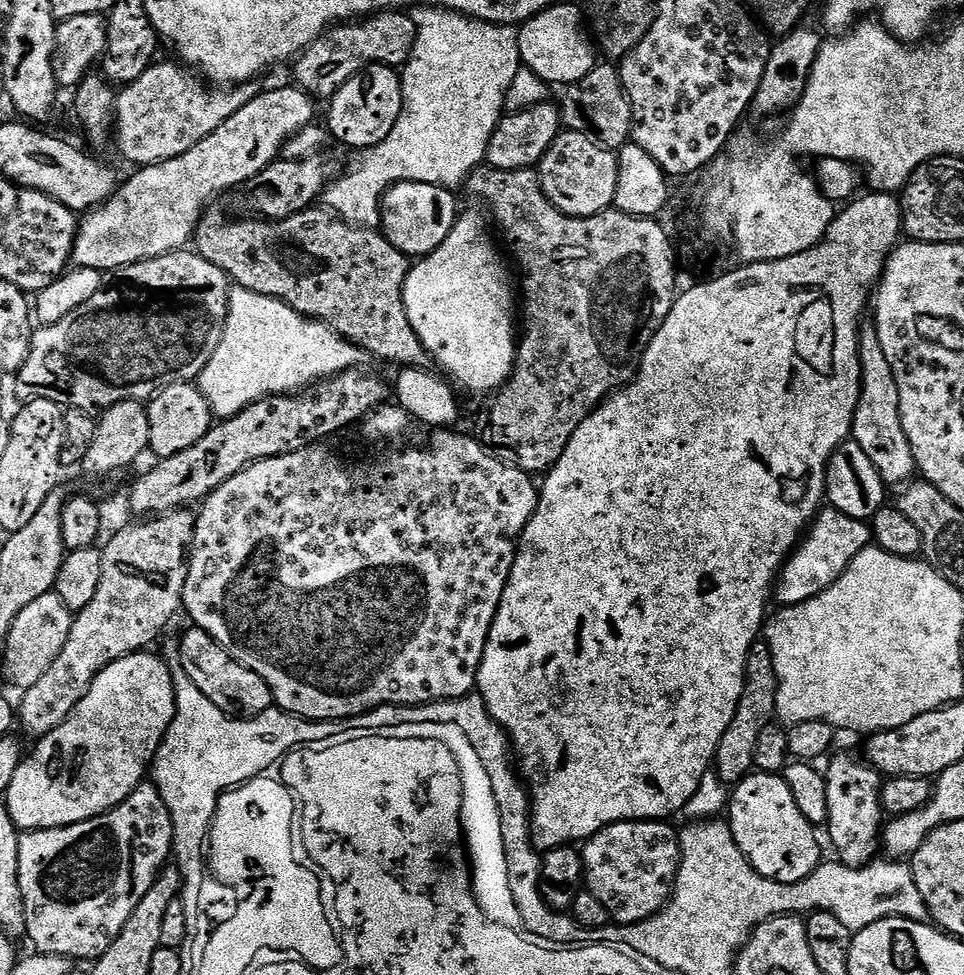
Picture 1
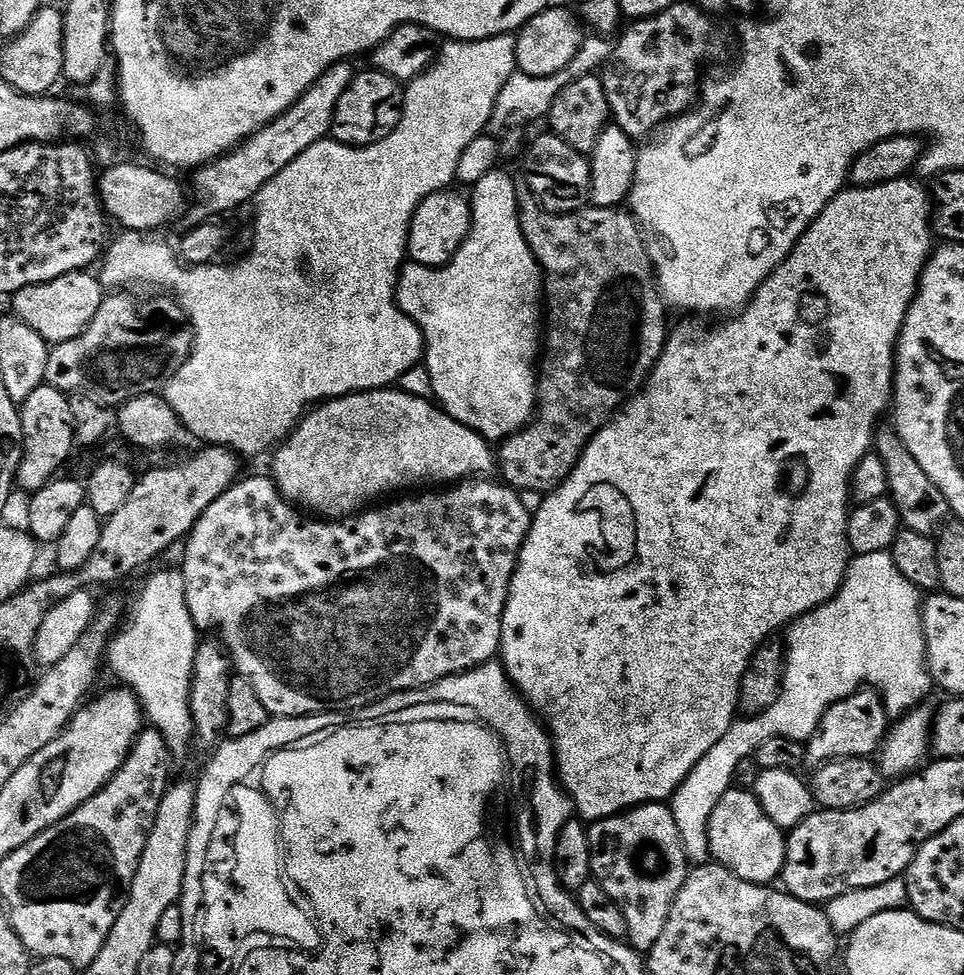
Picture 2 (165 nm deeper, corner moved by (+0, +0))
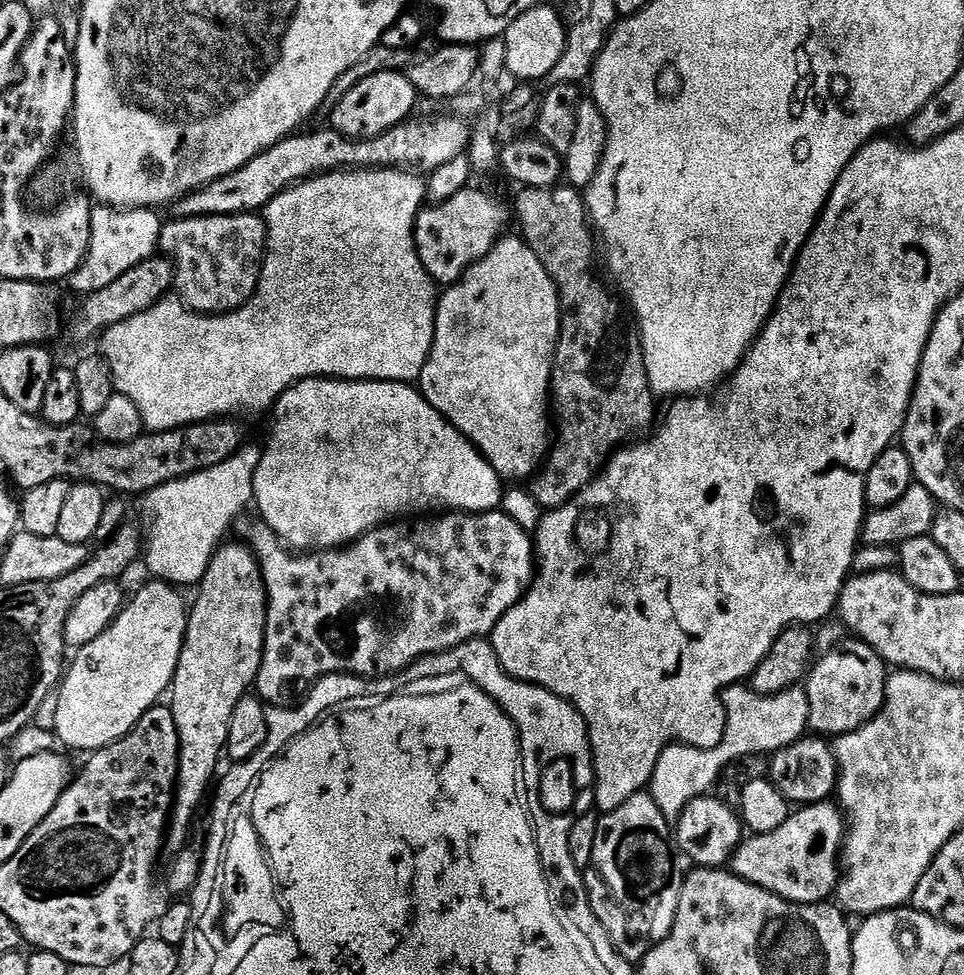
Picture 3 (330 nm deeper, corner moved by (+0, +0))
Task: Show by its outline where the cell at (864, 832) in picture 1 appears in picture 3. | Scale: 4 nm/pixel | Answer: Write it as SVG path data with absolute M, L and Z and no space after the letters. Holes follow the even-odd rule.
M856 638L849 641L849 644L838 645L821 664L819 661L813 667L806 684L808 726L824 738L857 732L879 714L888 694L889 665L868 644Z

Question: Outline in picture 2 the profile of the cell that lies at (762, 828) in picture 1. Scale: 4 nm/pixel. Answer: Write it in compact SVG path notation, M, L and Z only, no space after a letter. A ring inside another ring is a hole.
M748 790L728 792L714 806L714 814L708 827L712 860L729 868L738 878L755 884L771 885L781 879L788 842L785 829L774 826L762 810L758 798Z

